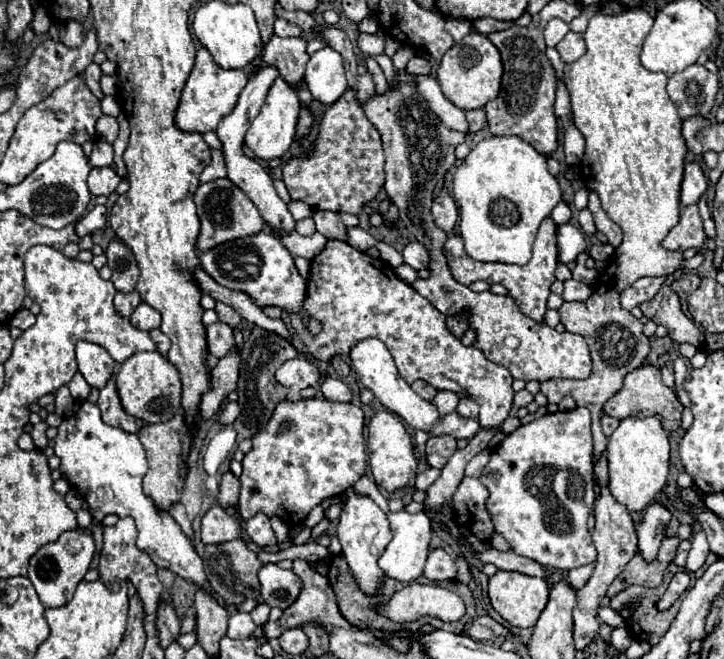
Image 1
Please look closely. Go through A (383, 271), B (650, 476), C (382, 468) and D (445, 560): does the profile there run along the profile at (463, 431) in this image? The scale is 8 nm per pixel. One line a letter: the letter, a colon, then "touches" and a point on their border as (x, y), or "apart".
A: touches (388, 351)
B: apart
C: touches (396, 415)
D: apart

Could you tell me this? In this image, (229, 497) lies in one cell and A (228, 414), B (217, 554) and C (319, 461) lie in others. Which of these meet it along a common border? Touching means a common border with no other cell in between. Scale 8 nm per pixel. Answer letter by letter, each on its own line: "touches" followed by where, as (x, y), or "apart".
A: apart
B: apart
C: touches (239, 491)

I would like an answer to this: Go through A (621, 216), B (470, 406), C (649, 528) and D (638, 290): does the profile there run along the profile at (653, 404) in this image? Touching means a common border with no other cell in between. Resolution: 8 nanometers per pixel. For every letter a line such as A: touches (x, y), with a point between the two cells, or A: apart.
A: touches (621, 387)
B: apart
C: apart
D: apart

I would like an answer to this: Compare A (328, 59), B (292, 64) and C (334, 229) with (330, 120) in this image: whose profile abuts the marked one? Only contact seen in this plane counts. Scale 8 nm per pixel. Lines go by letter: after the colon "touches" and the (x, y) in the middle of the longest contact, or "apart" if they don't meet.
A: touches (340, 96)
B: apart
C: touches (327, 210)

